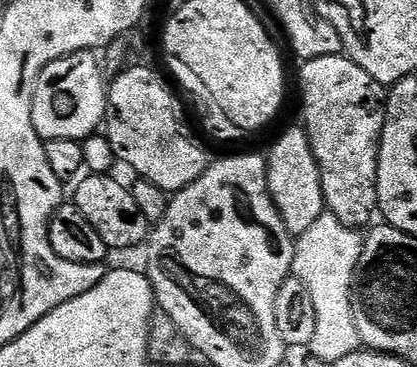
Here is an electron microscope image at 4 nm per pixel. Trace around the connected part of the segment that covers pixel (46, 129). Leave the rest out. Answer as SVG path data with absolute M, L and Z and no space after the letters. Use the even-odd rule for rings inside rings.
M76 51L51 61L39 73L33 90L31 121L43 141L80 141L98 134L109 110L107 81L99 59L92 51Z

